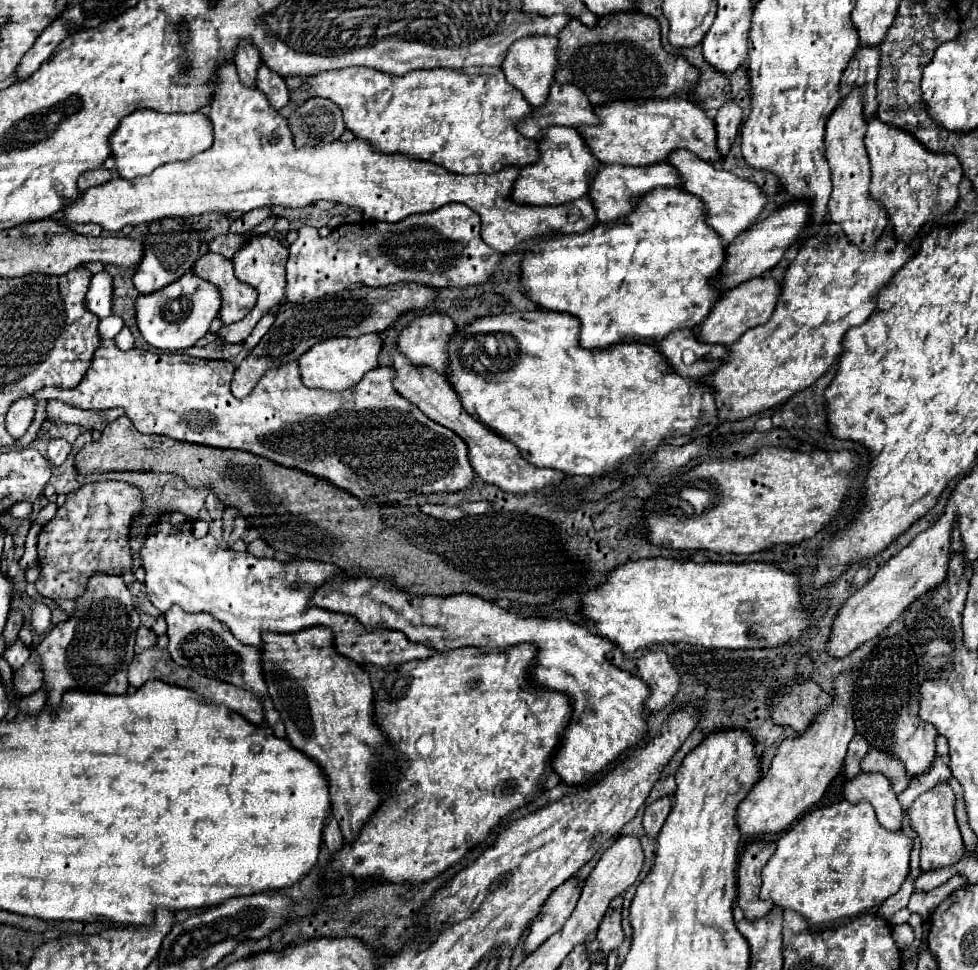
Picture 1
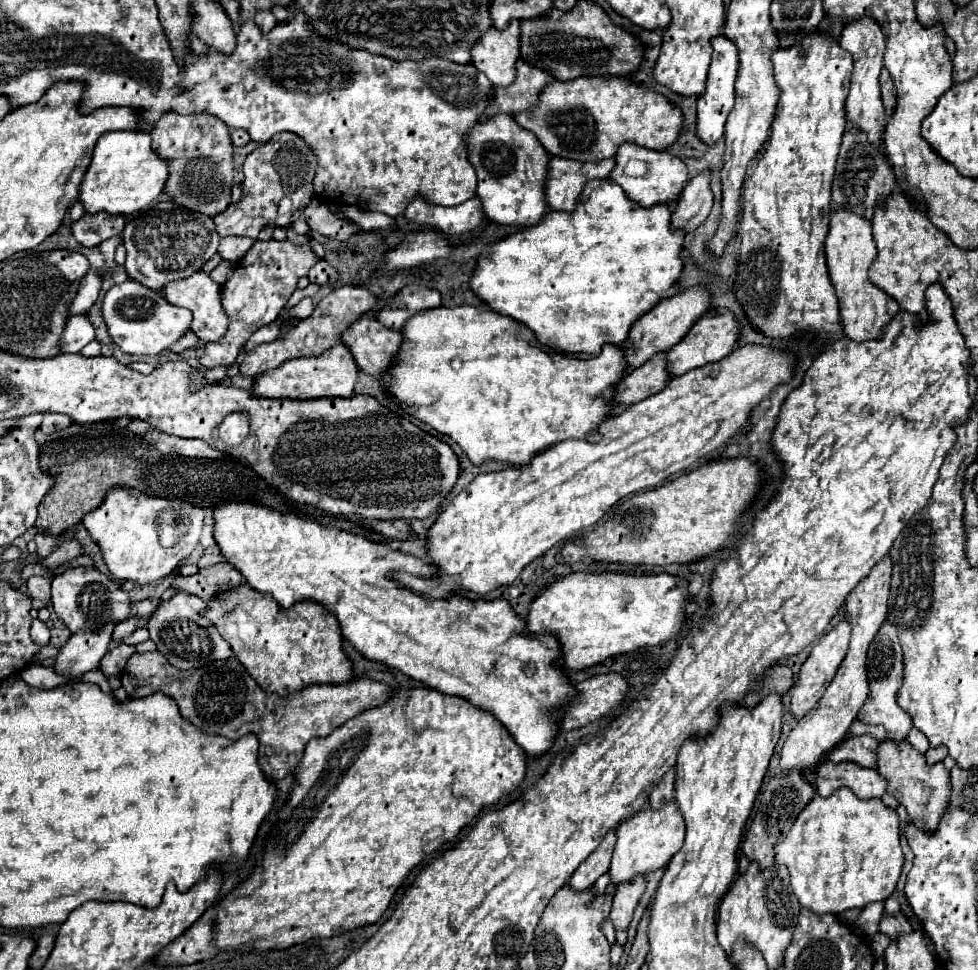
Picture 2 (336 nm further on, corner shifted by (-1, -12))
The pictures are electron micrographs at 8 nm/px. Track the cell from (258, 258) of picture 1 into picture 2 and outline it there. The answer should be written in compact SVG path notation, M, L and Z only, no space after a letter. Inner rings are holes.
M255 240L249 252L241 258L233 276L223 284L223 306L229 314L229 330L221 340L205 344L205 354L199 362L205 368L233 364L249 336L277 320L293 290L297 288L297 280L307 276L311 266L315 266L319 260L321 258L313 254L309 244L295 246L289 240Z

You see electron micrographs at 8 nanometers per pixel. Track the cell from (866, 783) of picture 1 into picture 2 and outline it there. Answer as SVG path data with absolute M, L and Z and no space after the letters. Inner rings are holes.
M825 760L817 770L815 786L819 796L831 796L839 788L851 788L861 800L883 798L887 792L887 782L877 774L877 770L865 770L853 762L835 764Z

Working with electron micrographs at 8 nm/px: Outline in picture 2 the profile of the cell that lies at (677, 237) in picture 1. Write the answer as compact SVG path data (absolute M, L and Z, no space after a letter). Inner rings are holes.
M611 180L587 182L575 212L549 210L539 224L499 240L491 254L483 254L471 278L471 288L495 312L527 324L541 344L565 354L593 358L601 354L605 342L621 346L631 326L653 310L663 300L661 296L679 282L685 230L671 228L671 214L665 204L643 208Z

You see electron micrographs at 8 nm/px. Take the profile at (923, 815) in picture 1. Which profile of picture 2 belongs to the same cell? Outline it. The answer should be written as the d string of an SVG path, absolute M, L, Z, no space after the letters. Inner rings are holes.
M883 740L877 750L877 762L879 762L879 774L889 782L887 792L893 794L901 806L905 806L915 826L919 826L927 834L933 834L941 822L943 812L949 806L951 796L949 772L943 768L943 764L937 762L933 766L927 766L925 756L919 754L907 740L905 742Z

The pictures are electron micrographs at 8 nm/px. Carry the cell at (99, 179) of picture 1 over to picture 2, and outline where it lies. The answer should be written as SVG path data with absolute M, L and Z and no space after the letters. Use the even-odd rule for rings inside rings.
M99 212L99 214L85 214L77 222L73 222L71 230L73 230L73 236L79 244L99 246L105 238L121 234L123 226L125 226L123 216Z

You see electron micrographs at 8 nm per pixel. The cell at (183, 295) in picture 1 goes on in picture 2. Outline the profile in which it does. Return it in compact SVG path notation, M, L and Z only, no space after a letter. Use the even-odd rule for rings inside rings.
M131 278L123 284L115 284L103 300L103 318L113 342L127 354L137 356L159 356L161 352L169 350L183 334L191 330L193 316L187 308L177 308L167 302L159 292L145 290L139 282Z

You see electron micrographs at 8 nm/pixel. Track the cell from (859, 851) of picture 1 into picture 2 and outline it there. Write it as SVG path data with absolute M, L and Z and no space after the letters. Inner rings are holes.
M837 790L829 798L815 796L803 808L785 840L775 846L775 864L787 866L793 894L803 908L817 916L841 914L851 908L865 908L871 902L885 902L893 894L903 868L899 816L885 808L883 802L861 802L851 790Z

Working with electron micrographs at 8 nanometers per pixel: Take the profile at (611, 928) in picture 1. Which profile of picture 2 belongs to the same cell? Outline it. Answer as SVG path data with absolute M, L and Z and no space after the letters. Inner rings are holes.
M633 878L633 882L625 882L625 886L619 886L613 898L613 908L611 908L611 922L615 930L627 930L633 910L645 892L645 878Z

